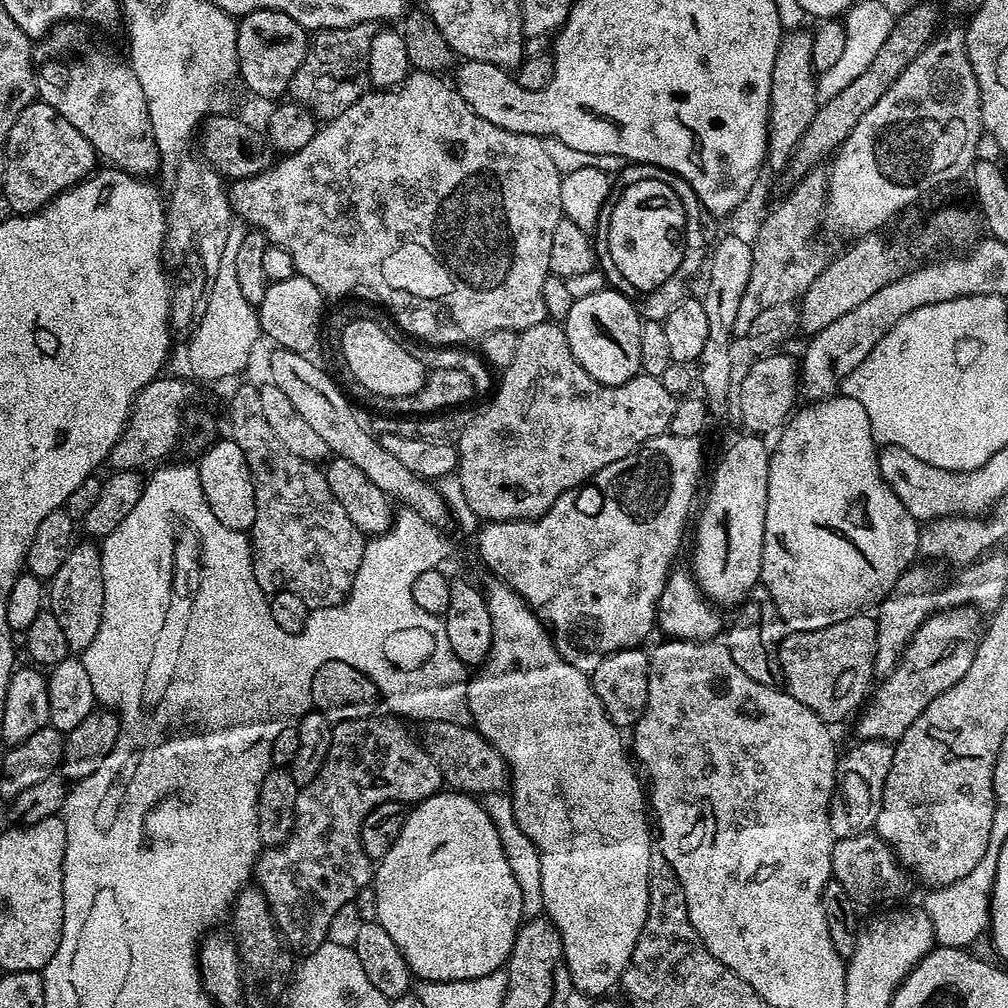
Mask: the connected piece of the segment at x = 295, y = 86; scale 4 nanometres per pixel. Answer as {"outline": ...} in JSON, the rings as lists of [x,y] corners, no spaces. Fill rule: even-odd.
{"outline":[[[355,24],[349,28],[321,28],[308,41],[308,49],[306,50],[306,58],[302,58],[302,66],[298,66],[298,70],[292,79],[292,87],[290,96],[295,103],[305,104],[312,111],[312,115],[317,121],[327,122],[338,118],[338,114],[342,114],[342,110],[350,110],[350,106],[354,106],[354,102],[358,102],[358,98],[363,96],[369,87],[368,82],[368,55],[370,54],[370,42],[374,28],[372,24]]]}

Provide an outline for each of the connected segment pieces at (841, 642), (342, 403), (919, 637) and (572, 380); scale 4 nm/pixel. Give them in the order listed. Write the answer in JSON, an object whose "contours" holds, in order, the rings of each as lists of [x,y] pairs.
{"contours":[[[[868,614],[851,616],[842,622],[834,622],[834,626],[826,626],[822,630],[788,632],[780,644],[778,653],[783,687],[794,698],[798,698],[798,702],[802,702],[802,706],[814,710],[814,714],[818,714],[818,718],[822,718],[826,722],[844,720],[848,715],[851,717],[865,703],[866,697],[869,695],[870,685],[874,680],[872,663],[875,653],[876,622]]],[[[279,347],[275,349],[270,360],[269,379],[271,383],[286,394],[286,399],[294,405],[294,410],[302,414],[302,418],[313,430],[326,442],[329,453],[333,457],[341,456],[346,462],[354,462],[378,490],[382,490],[393,501],[399,502],[405,508],[412,508],[422,518],[426,518],[432,524],[443,525],[443,520],[450,516],[448,502],[439,487],[433,481],[406,470],[386,446],[382,446],[379,439],[371,431],[364,429],[362,421],[356,417],[350,401],[344,397],[344,392],[332,381],[331,376],[316,363],[312,362],[305,353],[288,351]]],[[[952,606],[944,610],[948,612],[940,611],[933,611],[932,615],[922,622],[922,626],[918,626],[912,640],[904,647],[904,653],[900,655],[900,661],[896,663],[892,673],[883,677],[879,681],[880,685],[875,685],[874,691],[859,709],[855,720],[857,719],[856,732],[860,740],[900,740],[902,734],[906,734],[906,730],[914,726],[914,718],[918,718],[918,714],[922,714],[922,710],[926,710],[926,706],[930,706],[930,702],[934,702],[938,694],[946,694],[946,690],[950,690],[950,686],[954,686],[954,682],[958,682],[958,678],[962,678],[962,674],[970,670],[970,662],[974,662],[976,645],[982,635],[982,624],[976,621],[977,613],[968,606]]],[[[545,322],[538,326],[530,326],[525,332],[519,333],[518,350],[514,353],[514,362],[510,362],[510,366],[503,369],[501,376],[504,377],[500,380],[500,389],[497,390],[496,397],[481,412],[478,410],[472,412],[466,430],[462,430],[460,435],[458,478],[462,482],[462,494],[466,494],[469,513],[473,517],[481,516],[481,521],[537,520],[539,516],[546,514],[546,510],[550,510],[550,506],[554,506],[554,502],[558,502],[558,498],[562,498],[562,494],[579,488],[581,484],[588,483],[593,476],[598,474],[598,470],[610,466],[610,462],[618,462],[618,458],[626,458],[626,454],[634,454],[634,450],[641,448],[647,440],[655,436],[663,436],[671,429],[677,397],[672,396],[670,390],[666,390],[666,386],[662,386],[659,376],[637,374],[634,378],[630,378],[618,386],[600,384],[594,378],[590,378],[590,374],[586,374],[586,370],[582,370],[578,358],[574,358],[574,350],[570,350],[570,342],[566,342],[563,327],[559,323],[552,323]]]]}

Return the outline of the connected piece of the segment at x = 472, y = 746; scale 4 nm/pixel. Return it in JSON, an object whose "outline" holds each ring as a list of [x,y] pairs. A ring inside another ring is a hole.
{"outline":[[[429,720],[423,725],[422,743],[426,754],[438,766],[449,789],[469,794],[505,791],[510,780],[508,764],[494,746],[475,727],[454,720]]]}

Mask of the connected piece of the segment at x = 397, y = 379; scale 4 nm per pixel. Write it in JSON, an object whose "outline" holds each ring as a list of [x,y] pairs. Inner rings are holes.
{"outline":[[[352,320],[345,328],[339,329],[338,336],[344,364],[364,392],[373,392],[379,396],[401,396],[422,390],[426,375],[424,364],[418,362],[418,358],[413,358],[396,336],[386,334],[378,322]]]}

